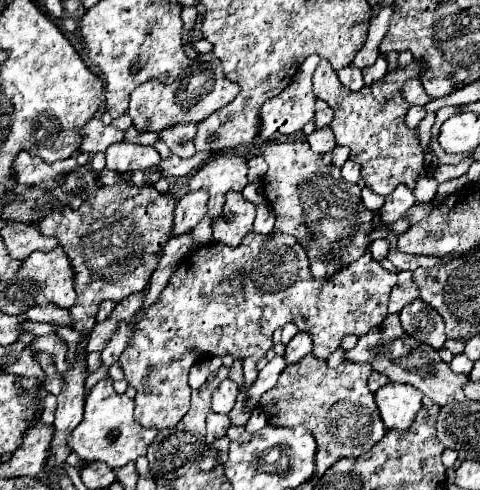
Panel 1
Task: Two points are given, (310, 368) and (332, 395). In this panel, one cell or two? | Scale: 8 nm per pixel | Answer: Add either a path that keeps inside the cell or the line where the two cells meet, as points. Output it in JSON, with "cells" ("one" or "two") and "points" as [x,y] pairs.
{"cells":"one","points":[[315,391]]}

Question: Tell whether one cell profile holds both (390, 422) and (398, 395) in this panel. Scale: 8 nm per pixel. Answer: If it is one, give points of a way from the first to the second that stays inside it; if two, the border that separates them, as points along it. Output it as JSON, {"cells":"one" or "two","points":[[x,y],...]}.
{"cells":"one","points":[[392,409]]}

